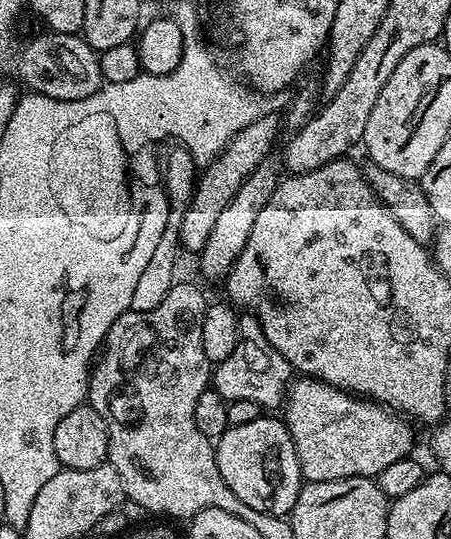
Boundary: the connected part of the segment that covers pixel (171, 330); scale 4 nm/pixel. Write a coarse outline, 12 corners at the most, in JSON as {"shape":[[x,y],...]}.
{"shape":[[176,282],[110,326],[87,403],[145,513],[252,509],[194,426],[209,301]]}

